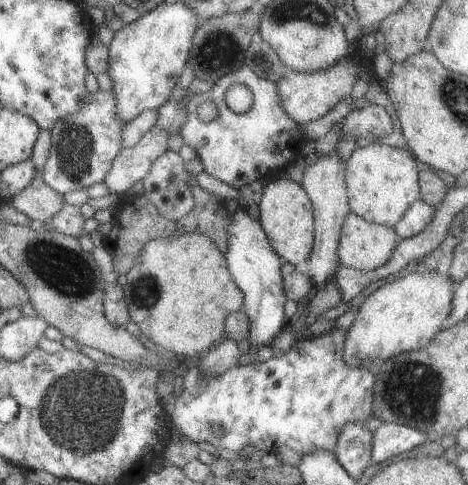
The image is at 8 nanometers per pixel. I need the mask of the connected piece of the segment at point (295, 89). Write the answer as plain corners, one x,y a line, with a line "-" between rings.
346,56
335,65
331,65
329,69
323,69
323,71
317,71
317,73
295,73
295,71
285,70
283,75
279,77
279,81
275,83
275,89
277,89
283,111
289,115
291,121
295,121
301,127
321,119
339,101
349,97
353,92
355,81
360,75
365,76
361,66
353,63
349,56

